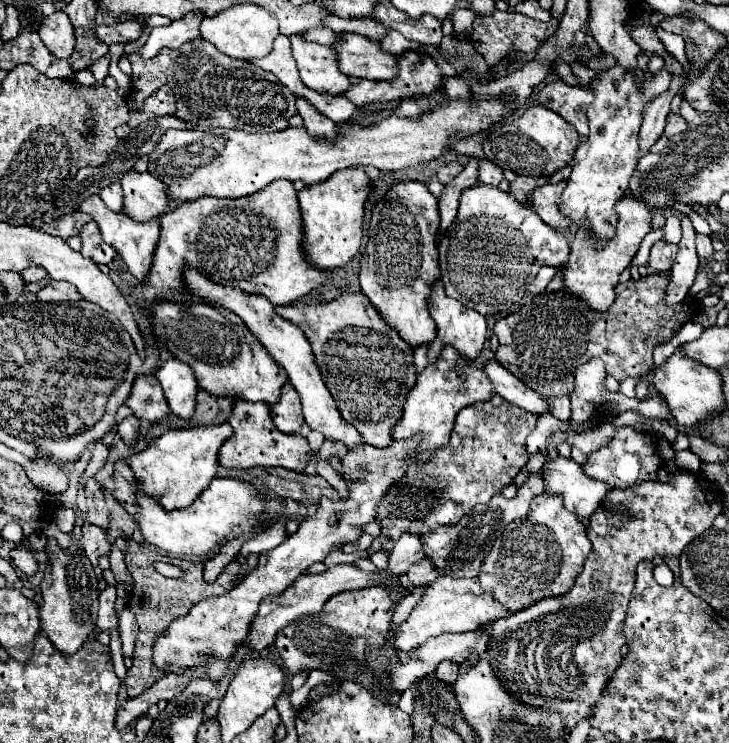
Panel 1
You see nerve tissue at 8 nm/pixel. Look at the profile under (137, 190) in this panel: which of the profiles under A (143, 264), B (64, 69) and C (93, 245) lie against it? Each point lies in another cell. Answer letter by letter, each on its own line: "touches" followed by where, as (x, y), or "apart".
A: touches (138, 220)
B: apart
C: apart

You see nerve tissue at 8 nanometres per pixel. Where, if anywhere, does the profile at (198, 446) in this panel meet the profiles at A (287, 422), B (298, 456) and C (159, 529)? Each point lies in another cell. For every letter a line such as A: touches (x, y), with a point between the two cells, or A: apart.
A: apart
B: touches (225, 441)
C: touches (161, 504)

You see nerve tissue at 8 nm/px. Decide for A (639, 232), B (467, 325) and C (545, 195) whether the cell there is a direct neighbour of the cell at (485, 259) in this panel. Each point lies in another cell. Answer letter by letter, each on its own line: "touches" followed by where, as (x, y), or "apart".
A: touches (568, 255)
B: touches (459, 301)
C: touches (543, 220)

